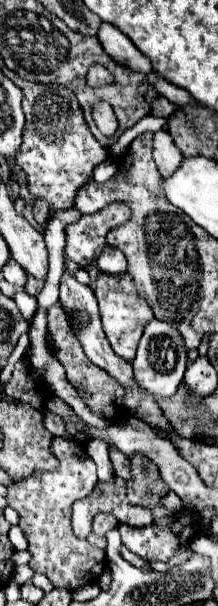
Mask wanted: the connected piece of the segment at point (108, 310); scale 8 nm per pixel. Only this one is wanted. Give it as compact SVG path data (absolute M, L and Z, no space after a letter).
M124 272L120 276L100 274L94 282L94 294L98 300L98 308L100 308L102 328L106 332L108 342L112 344L112 350L130 362L136 356L136 348L138 348L138 342L140 342L140 336L142 336L146 324L154 318L150 306L146 304L146 300L142 300L138 296L136 288L132 286L130 272Z

